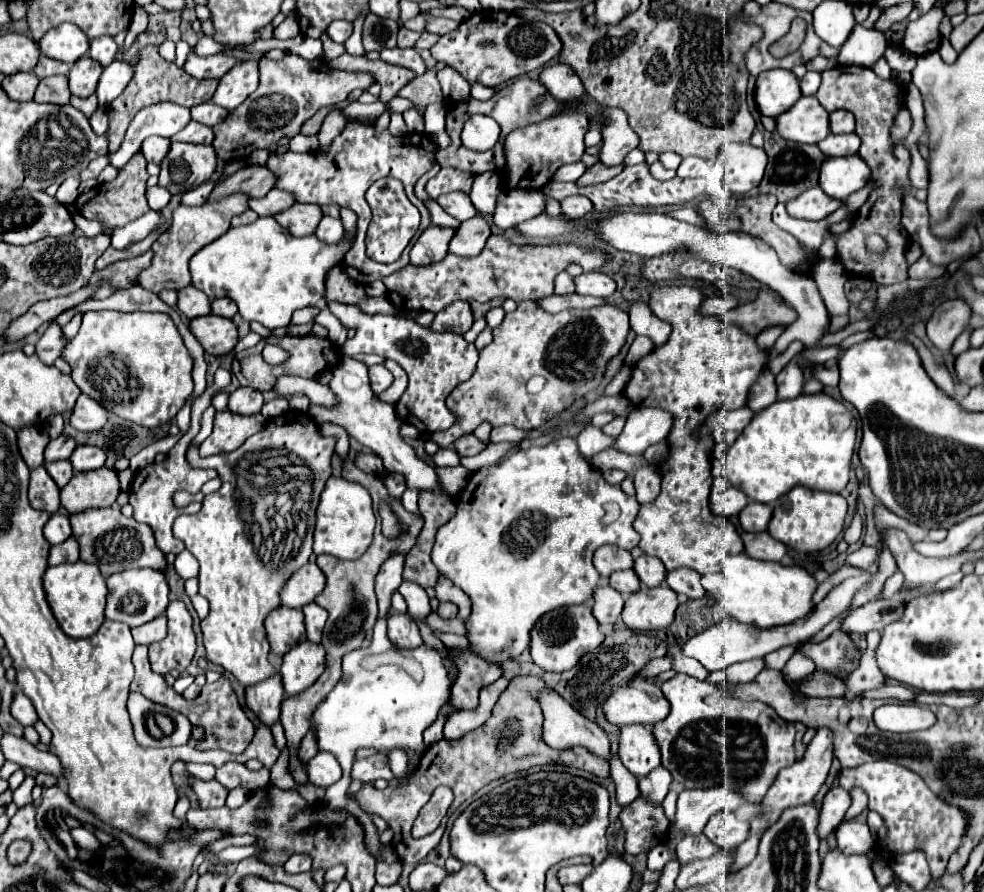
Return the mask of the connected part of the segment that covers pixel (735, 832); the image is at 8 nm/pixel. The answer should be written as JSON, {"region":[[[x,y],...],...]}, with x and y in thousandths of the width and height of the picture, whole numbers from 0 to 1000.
{"region":[[[732,909],[717,923],[715,936],[730,950],[744,954],[754,943],[758,943],[760,929],[760,920],[752,920],[744,909]]]}

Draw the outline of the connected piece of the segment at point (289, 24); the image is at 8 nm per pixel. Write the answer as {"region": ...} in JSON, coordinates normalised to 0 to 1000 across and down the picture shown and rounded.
{"region":[[[295,15],[283,30],[278,30],[278,44],[297,44],[301,39],[305,39],[305,33],[299,15]]]}

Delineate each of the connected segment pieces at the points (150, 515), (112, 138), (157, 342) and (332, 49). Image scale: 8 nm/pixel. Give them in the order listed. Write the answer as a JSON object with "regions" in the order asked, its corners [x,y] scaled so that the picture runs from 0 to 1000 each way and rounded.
{"regions":[[[[187,485],[181,497],[171,506],[169,515],[165,519],[154,519],[152,524],[146,524],[142,528],[138,528],[136,533],[136,539],[134,539],[134,546],[132,546],[132,566],[136,568],[136,582],[138,584],[146,584],[154,591],[157,595],[157,602],[159,602],[159,611],[163,613],[165,620],[177,620],[181,622],[185,615],[187,615],[187,609],[183,609],[183,604],[179,604],[175,600],[175,586],[177,582],[183,577],[183,575],[201,575],[203,573],[203,564],[195,562],[193,566],[189,566],[187,571],[181,571],[177,564],[175,564],[175,555],[185,548],[185,550],[191,550],[191,553],[201,553],[203,546],[211,539],[211,537],[217,537],[222,535],[222,530],[217,526],[197,526],[191,521],[189,517],[189,501],[191,501],[191,492],[195,492],[195,485]]],[[[148,53],[142,59],[142,68],[136,75],[136,89],[130,93],[130,98],[126,100],[126,104],[122,109],[118,109],[112,118],[110,118],[110,131],[112,131],[112,145],[108,149],[110,158],[110,168],[115,170],[123,163],[126,156],[126,149],[134,136],[134,131],[148,118],[161,115],[161,113],[177,113],[189,120],[197,120],[203,118],[207,113],[213,113],[217,102],[222,98],[222,89],[197,89],[193,84],[189,84],[187,77],[183,77],[179,71],[171,71],[161,62],[159,53]]],[[[89,349],[83,355],[79,376],[67,387],[63,400],[73,411],[73,425],[83,441],[104,452],[110,463],[140,474],[144,479],[161,479],[179,467],[187,450],[197,436],[195,400],[175,360],[169,351],[122,351],[122,349]]],[[[329,37],[325,44],[327,44],[327,48],[329,48],[329,64],[331,64],[331,66],[339,66],[339,64],[346,64],[348,59],[352,59],[352,53],[335,46],[331,37]]]]}

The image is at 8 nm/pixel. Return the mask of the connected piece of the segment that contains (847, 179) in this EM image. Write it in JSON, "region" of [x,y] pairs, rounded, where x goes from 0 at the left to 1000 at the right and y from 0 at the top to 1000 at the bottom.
{"region":[[[874,174],[841,176],[833,189],[833,210],[839,219],[858,225],[884,203],[884,187]]]}

